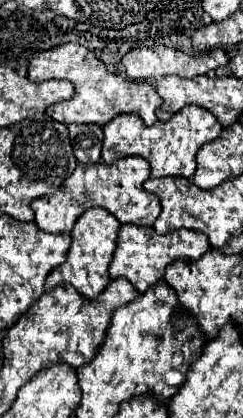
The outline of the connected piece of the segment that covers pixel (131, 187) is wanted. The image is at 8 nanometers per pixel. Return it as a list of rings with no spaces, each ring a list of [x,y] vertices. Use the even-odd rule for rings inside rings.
[[[123,157],[117,163],[77,163],[75,171],[65,179],[61,189],[53,195],[45,195],[33,201],[31,209],[35,213],[35,223],[39,229],[47,233],[69,233],[73,229],[73,223],[77,217],[91,209],[91,207],[103,207],[109,213],[117,217],[119,223],[135,223],[135,225],[147,225],[151,227],[153,221],[161,213],[161,205],[157,195],[147,193],[143,189],[143,183],[149,179],[151,167],[141,157]]]

